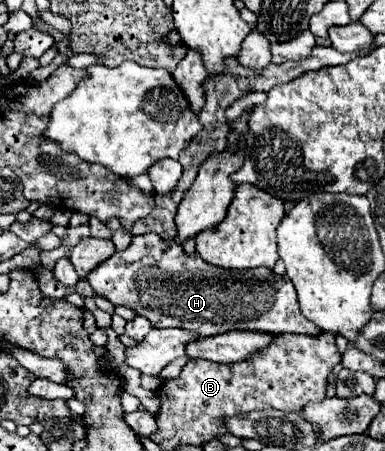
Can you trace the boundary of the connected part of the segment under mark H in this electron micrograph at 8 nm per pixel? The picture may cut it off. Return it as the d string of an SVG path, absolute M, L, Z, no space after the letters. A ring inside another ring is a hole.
M155 232L133 236L131 244L123 252L115 252L107 258L99 268L95 268L85 278L97 296L107 298L117 306L133 308L137 314L145 316L153 328L185 328L197 332L199 336L215 336L229 330L253 330L253 332L269 332L269 334L309 334L319 336L321 330L315 328L299 310L297 294L287 276L275 276L269 268L253 268L253 270L225 270L215 268L201 260L199 254L185 254L177 240L163 240Z

